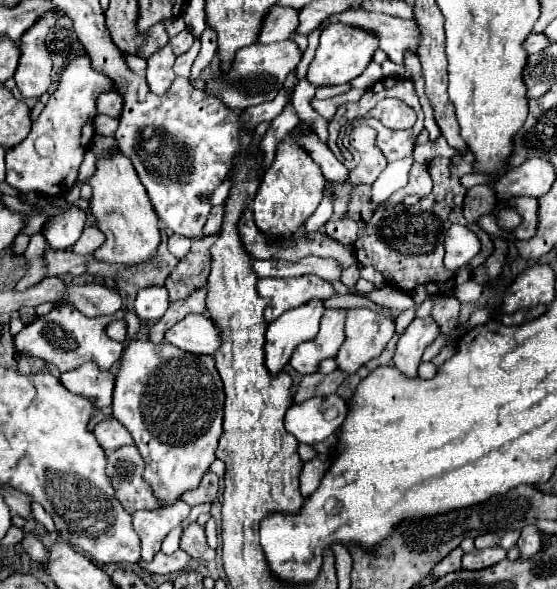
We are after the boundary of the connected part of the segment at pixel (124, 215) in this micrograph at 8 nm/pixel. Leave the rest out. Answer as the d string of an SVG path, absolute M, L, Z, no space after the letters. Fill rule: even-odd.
M119 153L113 155L113 159L99 159L97 173L87 183L93 187L93 195L89 199L91 215L97 219L97 227L107 235L107 241L93 253L93 257L97 261L117 263L123 267L149 263L161 243L159 217L149 203L149 195L145 195L145 187L141 187L141 181L133 171L133 163Z

